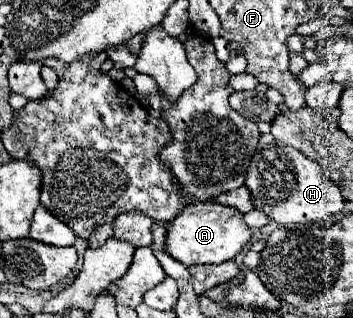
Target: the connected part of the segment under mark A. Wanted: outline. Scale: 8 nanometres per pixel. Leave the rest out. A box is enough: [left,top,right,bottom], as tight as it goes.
[164,202,250,264]

